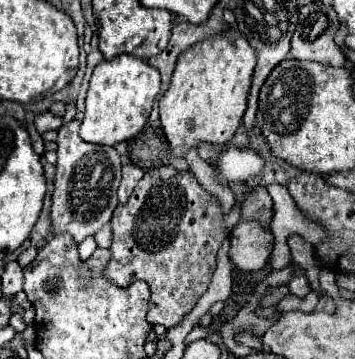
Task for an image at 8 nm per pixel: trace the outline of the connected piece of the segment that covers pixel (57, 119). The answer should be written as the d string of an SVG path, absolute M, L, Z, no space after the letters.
M46 111L46 113L36 115L34 123L36 123L36 129L40 133L44 133L44 131L50 131L50 129L58 129L62 125L62 115L54 115L54 113Z

